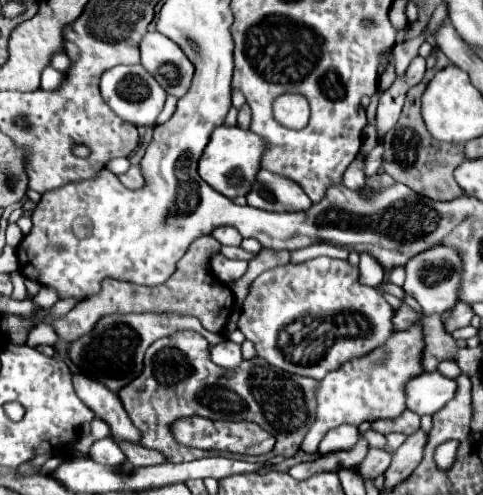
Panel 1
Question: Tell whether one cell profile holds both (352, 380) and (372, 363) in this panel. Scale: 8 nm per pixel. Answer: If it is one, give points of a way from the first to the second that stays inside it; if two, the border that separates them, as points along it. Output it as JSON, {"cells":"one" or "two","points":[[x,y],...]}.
{"cells":"one","points":[[360,373]]}

